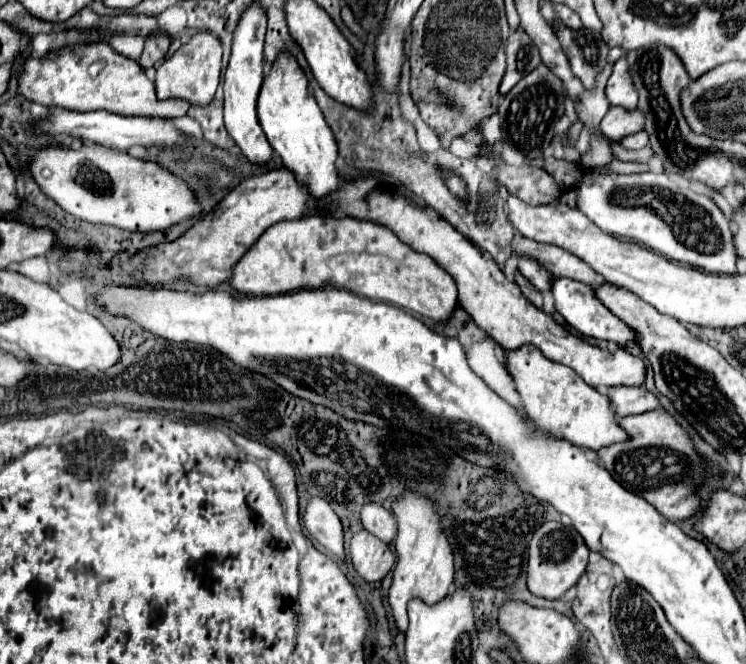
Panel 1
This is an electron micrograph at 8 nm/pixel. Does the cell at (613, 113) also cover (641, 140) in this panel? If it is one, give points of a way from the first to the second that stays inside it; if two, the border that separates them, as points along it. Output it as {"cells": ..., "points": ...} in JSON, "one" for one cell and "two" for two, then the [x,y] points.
{"cells":"two","points":[[619,141],[623,140],[623,137],[631,136],[632,134],[645,130]]}

